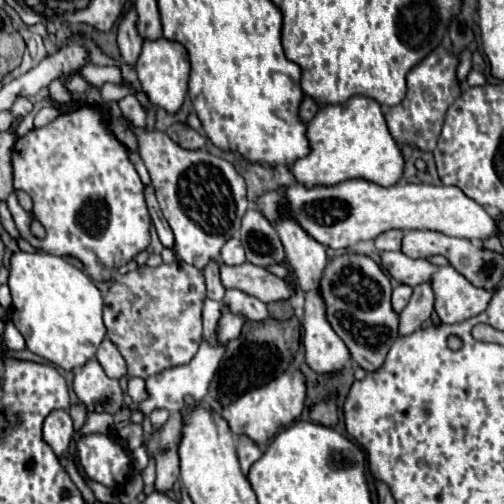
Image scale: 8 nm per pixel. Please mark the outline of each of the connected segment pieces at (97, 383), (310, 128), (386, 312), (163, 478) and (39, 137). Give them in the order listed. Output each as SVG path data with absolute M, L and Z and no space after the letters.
M90 358L74 374L72 386L74 386L78 400L84 402L90 412L116 414L124 406L124 398L122 398L118 380L108 378L96 358Z
M354 96L344 104L322 106L306 126L310 152L294 160L288 170L306 188L334 186L344 180L362 178L380 186L392 186L402 178L404 158L388 134L380 104L366 96Z
M346 252L328 260L320 278L320 294L326 304L326 320L346 344L350 356L368 372L380 368L398 338L398 316L390 304L390 276L370 256Z
M174 414L168 424L154 432L152 440L148 442L148 454L156 460L156 492L168 492L172 490L176 478L178 478L178 454L176 446L180 442L180 422L182 414Z
M78 108L68 114L60 114L54 122L42 128L30 130L26 136L18 138L12 148L14 164L14 190L24 190L34 200L34 216L46 228L46 238L38 240L30 232L30 218L18 204L12 192L6 200L20 238L30 242L36 250L78 258L92 278L92 282L108 282L116 276L118 268L132 262L138 252L146 250L150 244L150 214L144 202L144 184L128 160L126 148L108 132L106 116L100 108Z

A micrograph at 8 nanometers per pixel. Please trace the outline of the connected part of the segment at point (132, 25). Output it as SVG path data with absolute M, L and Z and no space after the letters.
M132 8L118 28L118 48L122 54L122 62L134 66L142 52L142 38L136 34L136 10Z

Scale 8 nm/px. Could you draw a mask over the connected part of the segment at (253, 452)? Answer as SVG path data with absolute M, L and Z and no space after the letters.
M248 436L238 438L238 460L244 474L248 474L248 466L252 466L252 462L260 458L260 454L262 454L262 448L254 440L250 440Z

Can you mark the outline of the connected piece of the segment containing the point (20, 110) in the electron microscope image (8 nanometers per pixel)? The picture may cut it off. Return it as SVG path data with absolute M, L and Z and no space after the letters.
M18 98L10 110L12 110L12 114L16 114L16 118L20 120L20 118L24 118L26 114L30 114L32 108L34 108L34 104L32 104L28 98Z

